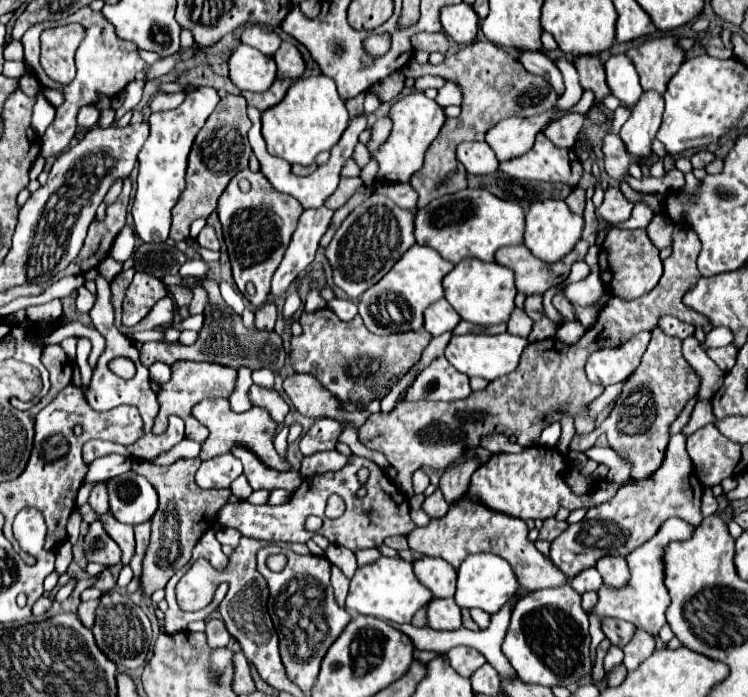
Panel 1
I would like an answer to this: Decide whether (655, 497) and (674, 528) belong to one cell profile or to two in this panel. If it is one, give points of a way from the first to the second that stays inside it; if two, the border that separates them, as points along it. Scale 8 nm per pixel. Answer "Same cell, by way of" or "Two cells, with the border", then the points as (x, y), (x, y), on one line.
Two cells, with the border (649, 540), (655, 536), (655, 533), (658, 533), (664, 522), (671, 517), (683, 518), (685, 521), (688, 521), (688, 524), (696, 528)

